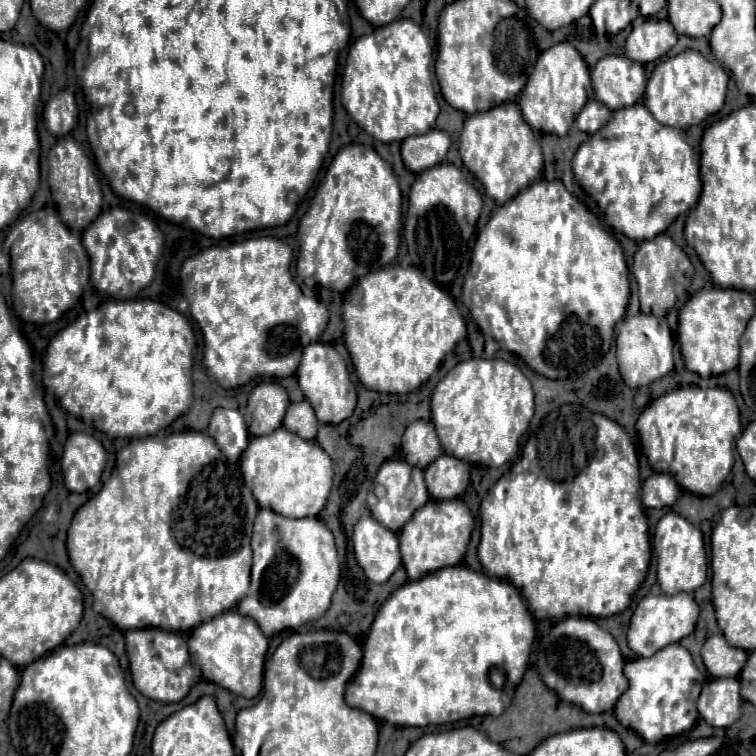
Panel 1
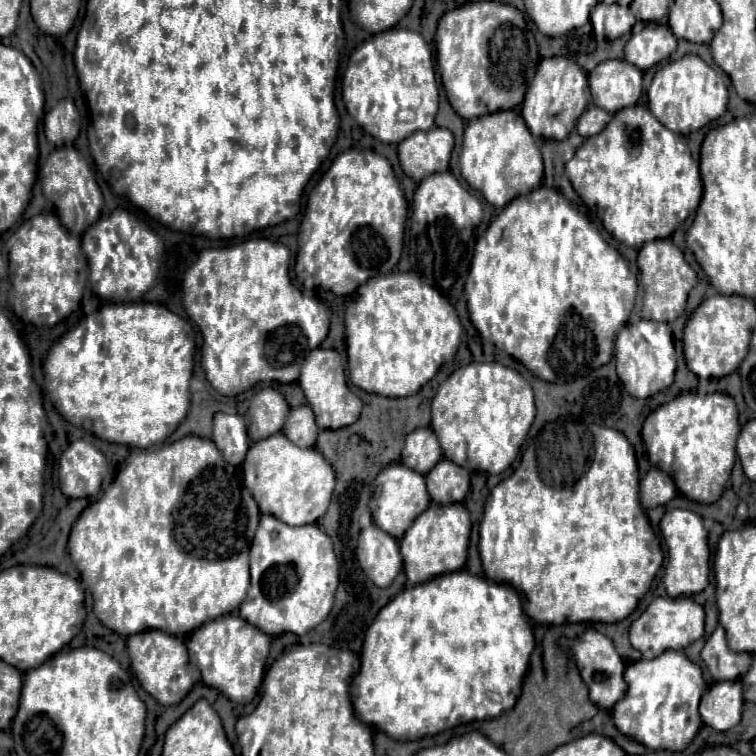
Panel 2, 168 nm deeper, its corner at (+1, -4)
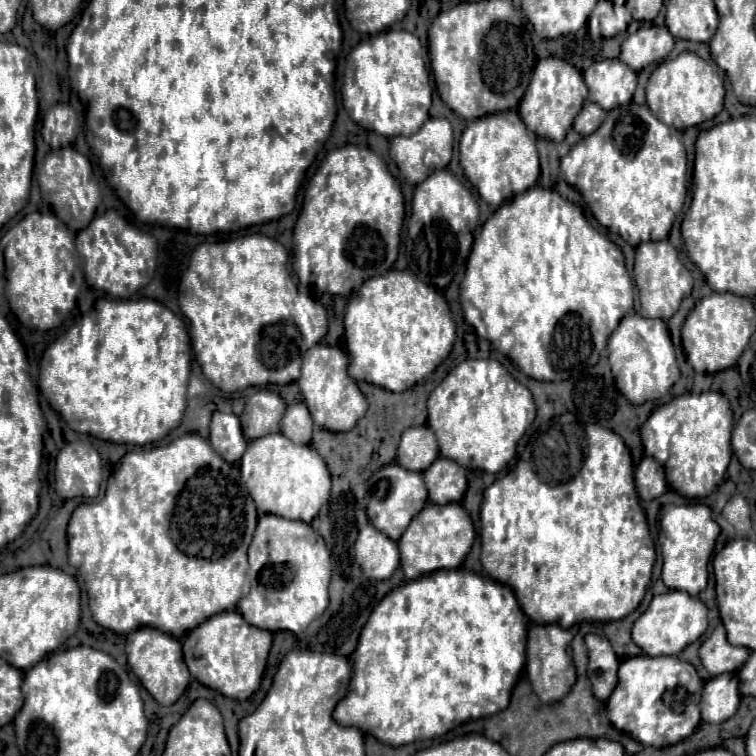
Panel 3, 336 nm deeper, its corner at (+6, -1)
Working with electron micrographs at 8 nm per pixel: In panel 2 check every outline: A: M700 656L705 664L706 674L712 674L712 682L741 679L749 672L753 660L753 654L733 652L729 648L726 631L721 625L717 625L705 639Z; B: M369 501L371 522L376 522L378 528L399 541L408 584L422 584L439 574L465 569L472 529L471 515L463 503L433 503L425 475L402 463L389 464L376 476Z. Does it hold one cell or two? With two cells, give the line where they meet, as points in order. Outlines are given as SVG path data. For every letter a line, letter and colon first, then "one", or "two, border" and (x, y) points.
A: one
B: two, border (431, 501), (413, 520), (399, 541)

